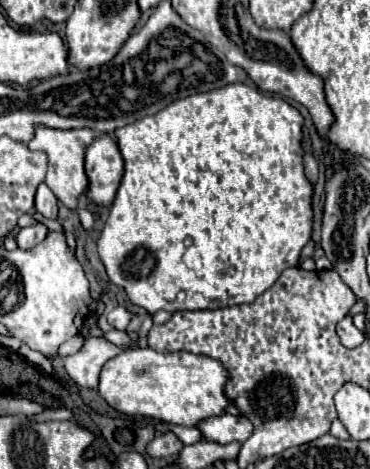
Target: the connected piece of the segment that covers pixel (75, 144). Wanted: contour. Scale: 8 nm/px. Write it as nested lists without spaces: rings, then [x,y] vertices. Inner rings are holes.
[[[39,126],[35,130],[35,138],[27,144],[31,150],[43,150],[49,156],[49,170],[47,170],[45,184],[53,190],[57,200],[71,210],[77,208],[79,196],[85,196],[89,188],[89,180],[85,174],[85,150],[93,140],[95,140],[95,132],[91,128],[51,130],[51,128]]]

